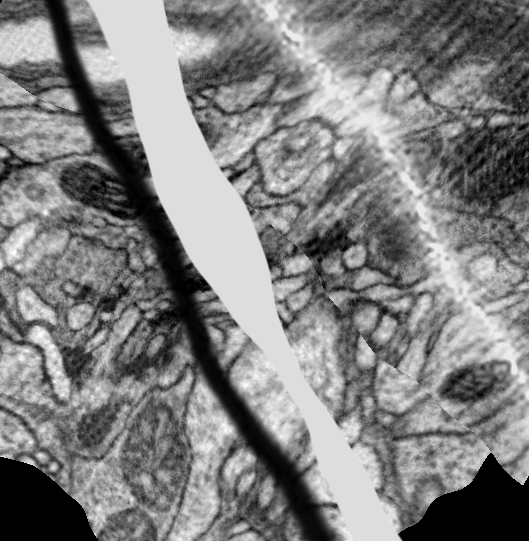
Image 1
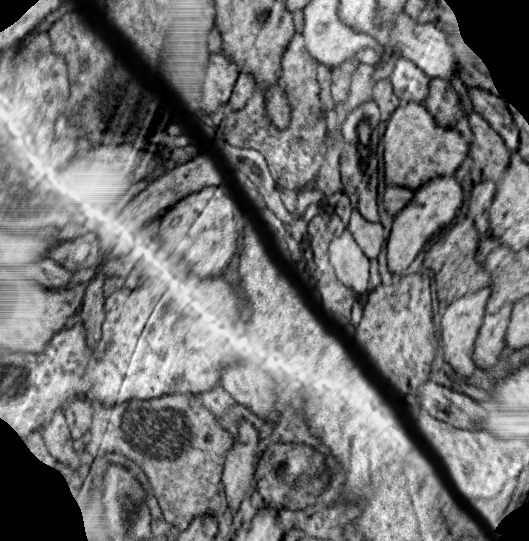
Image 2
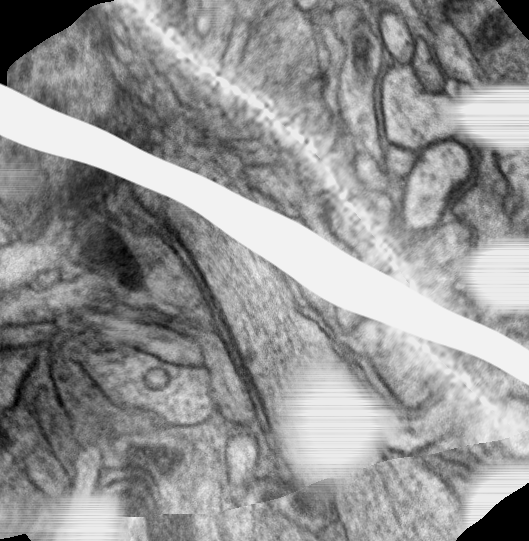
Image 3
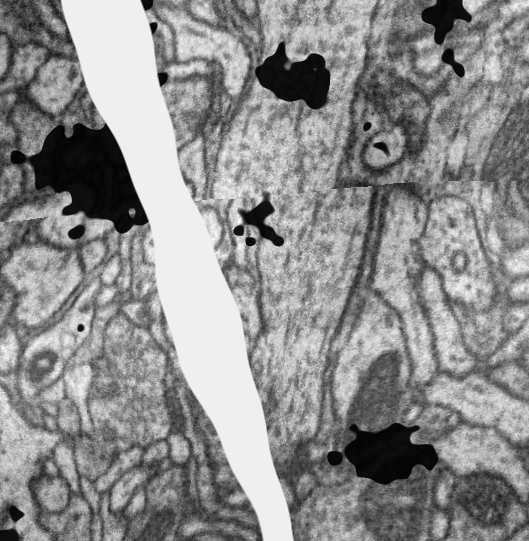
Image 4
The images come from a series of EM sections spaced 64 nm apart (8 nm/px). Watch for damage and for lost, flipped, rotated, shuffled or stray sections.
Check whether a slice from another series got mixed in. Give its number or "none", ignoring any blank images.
1

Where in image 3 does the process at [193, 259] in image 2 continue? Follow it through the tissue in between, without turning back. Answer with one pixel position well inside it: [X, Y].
[148, 276]

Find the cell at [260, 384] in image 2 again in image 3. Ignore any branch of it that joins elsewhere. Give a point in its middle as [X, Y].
[230, 390]

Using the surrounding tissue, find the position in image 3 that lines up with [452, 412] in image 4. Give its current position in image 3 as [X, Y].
[38, 284]

